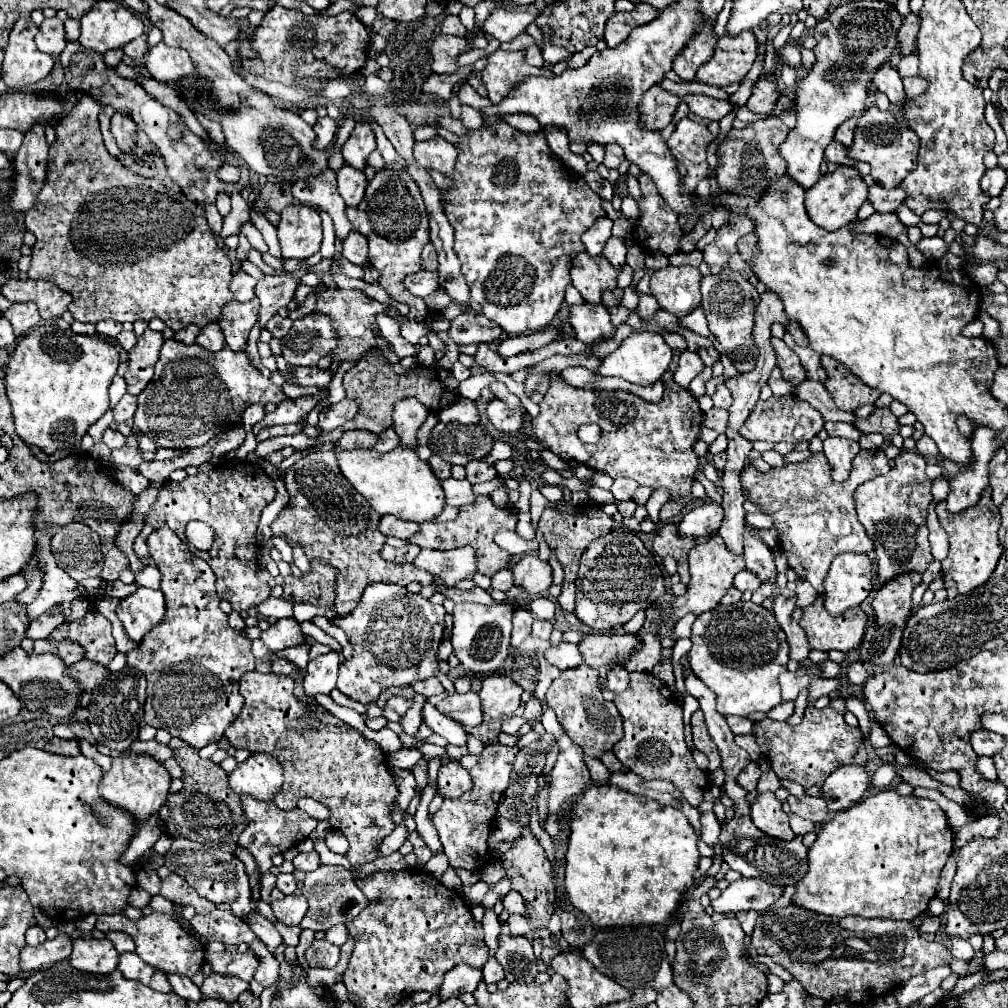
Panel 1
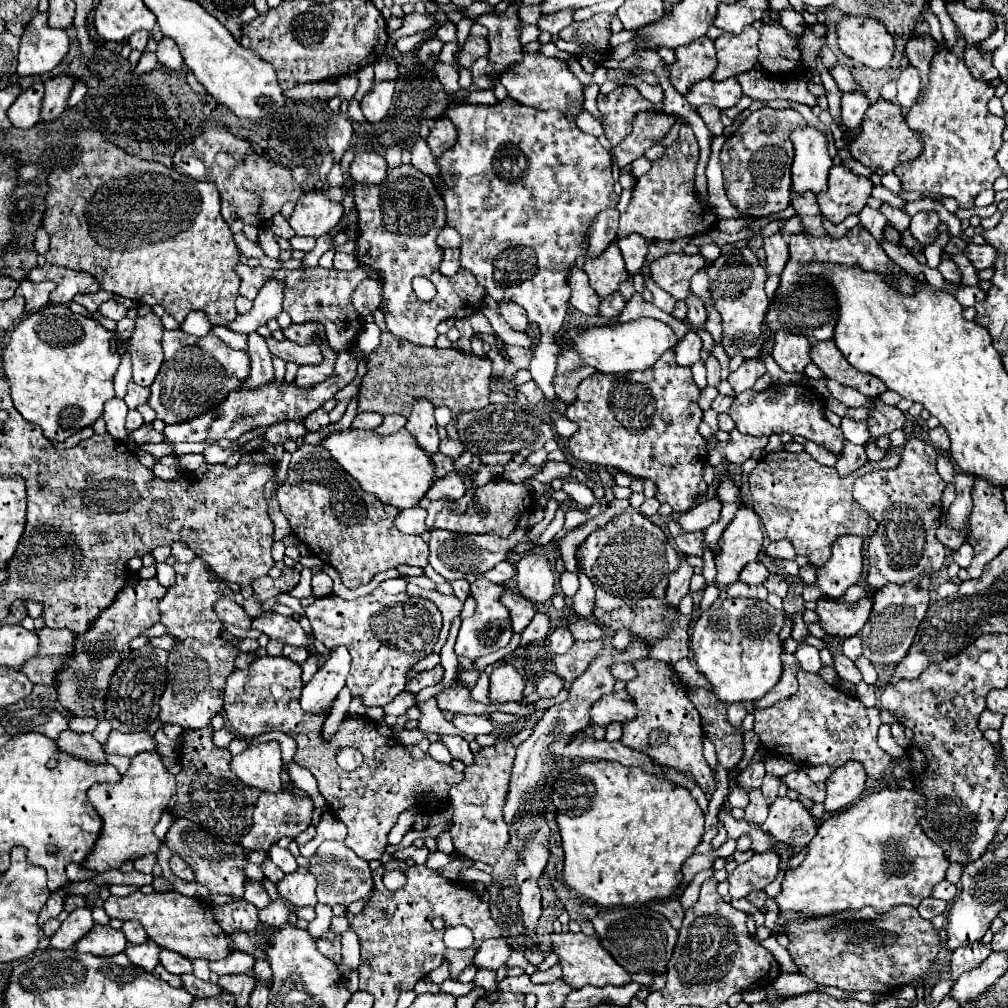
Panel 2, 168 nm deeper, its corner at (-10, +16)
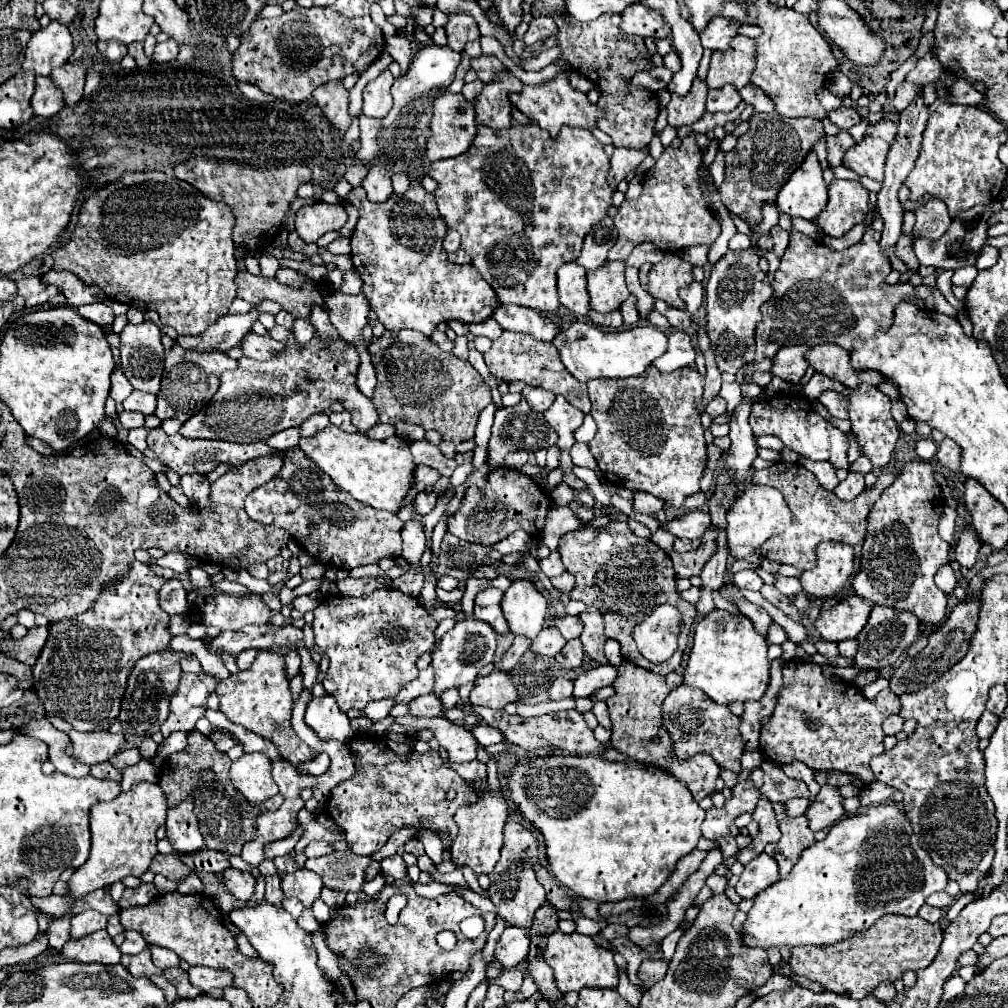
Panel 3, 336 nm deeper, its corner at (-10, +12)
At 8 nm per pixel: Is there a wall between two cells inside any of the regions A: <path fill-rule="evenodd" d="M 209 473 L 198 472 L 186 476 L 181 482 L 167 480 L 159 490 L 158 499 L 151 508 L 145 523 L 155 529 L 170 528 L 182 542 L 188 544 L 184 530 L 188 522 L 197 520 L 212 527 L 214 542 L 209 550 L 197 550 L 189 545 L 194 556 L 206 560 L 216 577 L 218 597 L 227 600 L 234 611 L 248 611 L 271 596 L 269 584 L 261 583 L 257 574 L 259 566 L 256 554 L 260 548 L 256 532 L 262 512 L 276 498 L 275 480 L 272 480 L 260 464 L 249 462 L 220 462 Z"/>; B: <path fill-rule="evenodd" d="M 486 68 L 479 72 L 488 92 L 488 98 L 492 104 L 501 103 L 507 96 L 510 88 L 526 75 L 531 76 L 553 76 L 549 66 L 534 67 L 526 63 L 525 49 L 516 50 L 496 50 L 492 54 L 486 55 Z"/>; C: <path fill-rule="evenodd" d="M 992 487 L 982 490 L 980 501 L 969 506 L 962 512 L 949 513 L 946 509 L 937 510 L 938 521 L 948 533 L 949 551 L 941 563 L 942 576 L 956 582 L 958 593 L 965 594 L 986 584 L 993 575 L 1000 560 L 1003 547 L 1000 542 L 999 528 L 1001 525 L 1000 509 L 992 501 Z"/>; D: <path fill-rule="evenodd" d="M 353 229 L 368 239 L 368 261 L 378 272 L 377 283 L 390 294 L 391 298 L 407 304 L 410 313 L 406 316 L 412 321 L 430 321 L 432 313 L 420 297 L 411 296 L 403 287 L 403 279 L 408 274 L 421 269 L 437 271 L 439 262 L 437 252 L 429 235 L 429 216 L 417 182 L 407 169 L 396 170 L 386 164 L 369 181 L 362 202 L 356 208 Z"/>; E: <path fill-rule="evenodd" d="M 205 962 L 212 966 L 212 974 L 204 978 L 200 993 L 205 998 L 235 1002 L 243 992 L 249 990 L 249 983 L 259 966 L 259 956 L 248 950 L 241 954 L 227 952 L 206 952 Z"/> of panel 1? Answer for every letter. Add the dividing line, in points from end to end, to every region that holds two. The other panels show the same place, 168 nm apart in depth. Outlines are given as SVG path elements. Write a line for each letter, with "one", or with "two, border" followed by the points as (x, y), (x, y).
A: one
B: one
C: one
D: two, border (429, 243), (420, 252), (421, 268)
E: two, border (214, 972), (233, 974), (248, 983)

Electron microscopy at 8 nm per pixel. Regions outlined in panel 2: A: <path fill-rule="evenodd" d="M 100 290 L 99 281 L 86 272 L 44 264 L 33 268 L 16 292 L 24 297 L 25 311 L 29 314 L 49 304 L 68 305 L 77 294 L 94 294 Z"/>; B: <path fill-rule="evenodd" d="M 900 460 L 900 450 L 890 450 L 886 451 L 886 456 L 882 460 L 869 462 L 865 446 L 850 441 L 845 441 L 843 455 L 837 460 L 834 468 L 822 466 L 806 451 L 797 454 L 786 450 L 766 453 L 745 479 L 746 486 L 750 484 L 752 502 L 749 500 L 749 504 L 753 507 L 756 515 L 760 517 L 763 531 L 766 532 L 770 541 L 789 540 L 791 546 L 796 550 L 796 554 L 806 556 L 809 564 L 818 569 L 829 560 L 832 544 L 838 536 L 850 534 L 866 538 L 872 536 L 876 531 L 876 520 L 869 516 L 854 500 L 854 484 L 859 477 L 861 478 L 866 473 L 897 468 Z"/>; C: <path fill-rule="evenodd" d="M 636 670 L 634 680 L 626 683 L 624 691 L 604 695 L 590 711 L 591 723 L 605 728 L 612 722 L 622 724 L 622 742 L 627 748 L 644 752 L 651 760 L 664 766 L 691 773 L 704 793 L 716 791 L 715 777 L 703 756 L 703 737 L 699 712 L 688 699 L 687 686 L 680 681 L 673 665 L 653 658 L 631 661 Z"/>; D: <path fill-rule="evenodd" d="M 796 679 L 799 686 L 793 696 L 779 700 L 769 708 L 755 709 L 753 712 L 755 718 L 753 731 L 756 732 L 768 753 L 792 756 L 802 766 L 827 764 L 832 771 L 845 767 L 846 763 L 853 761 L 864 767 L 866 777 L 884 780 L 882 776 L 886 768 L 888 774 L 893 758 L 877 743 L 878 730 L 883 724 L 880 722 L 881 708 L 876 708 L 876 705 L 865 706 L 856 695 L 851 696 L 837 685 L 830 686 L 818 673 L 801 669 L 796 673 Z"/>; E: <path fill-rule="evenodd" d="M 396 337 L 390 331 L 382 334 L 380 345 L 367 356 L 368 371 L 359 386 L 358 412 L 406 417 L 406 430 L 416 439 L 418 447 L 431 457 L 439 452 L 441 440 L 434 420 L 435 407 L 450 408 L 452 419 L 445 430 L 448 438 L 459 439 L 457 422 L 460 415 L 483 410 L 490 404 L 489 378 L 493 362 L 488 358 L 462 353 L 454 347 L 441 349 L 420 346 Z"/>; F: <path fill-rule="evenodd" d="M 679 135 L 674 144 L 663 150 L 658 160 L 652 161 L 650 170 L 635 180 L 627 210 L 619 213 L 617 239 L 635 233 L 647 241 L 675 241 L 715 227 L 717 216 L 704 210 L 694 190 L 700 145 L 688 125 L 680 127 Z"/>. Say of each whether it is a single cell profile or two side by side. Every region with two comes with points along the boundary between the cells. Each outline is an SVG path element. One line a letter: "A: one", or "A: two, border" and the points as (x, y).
A: two, border (27, 279), (37, 282), (51, 280), (55, 284), (55, 288), (48, 295), (50, 303)
B: two, border (866, 460), (861, 467), (843, 477), (835, 467)
C: two, border (624, 691), (635, 708), (635, 713), (631, 719), (622, 724)
D: one
E: two, border (434, 407), (429, 401), (418, 399), (412, 405), (407, 418)
F: one

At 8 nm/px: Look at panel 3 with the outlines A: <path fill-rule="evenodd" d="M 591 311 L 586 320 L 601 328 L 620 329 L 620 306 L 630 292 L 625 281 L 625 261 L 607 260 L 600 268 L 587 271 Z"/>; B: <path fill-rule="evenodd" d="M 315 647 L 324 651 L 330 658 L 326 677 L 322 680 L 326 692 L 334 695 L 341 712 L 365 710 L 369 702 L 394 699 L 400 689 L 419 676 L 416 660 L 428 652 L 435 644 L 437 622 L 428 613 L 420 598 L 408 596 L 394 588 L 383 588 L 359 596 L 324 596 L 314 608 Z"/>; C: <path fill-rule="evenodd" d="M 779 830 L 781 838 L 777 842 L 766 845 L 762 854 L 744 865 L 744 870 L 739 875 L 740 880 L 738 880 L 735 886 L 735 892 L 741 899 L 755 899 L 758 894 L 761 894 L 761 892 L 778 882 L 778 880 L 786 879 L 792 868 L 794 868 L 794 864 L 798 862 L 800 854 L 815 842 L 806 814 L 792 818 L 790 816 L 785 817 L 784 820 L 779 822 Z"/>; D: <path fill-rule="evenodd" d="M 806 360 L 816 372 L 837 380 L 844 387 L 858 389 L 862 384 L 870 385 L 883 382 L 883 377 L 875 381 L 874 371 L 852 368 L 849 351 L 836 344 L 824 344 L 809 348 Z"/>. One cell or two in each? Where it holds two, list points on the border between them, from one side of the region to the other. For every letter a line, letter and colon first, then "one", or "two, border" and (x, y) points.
A: two, border (619, 309), (616, 308), (605, 313), (591, 311)
B: one
C: two, border (764, 852), (775, 860), (780, 879)
D: one

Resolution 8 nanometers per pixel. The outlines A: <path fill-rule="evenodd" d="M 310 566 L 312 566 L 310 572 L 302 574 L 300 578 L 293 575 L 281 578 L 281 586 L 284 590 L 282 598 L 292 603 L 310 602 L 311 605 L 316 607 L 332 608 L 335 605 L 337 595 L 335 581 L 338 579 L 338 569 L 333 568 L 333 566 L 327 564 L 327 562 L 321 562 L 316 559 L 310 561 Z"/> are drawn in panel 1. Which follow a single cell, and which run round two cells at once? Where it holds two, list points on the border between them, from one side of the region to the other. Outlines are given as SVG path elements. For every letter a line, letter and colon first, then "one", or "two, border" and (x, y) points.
A: one

